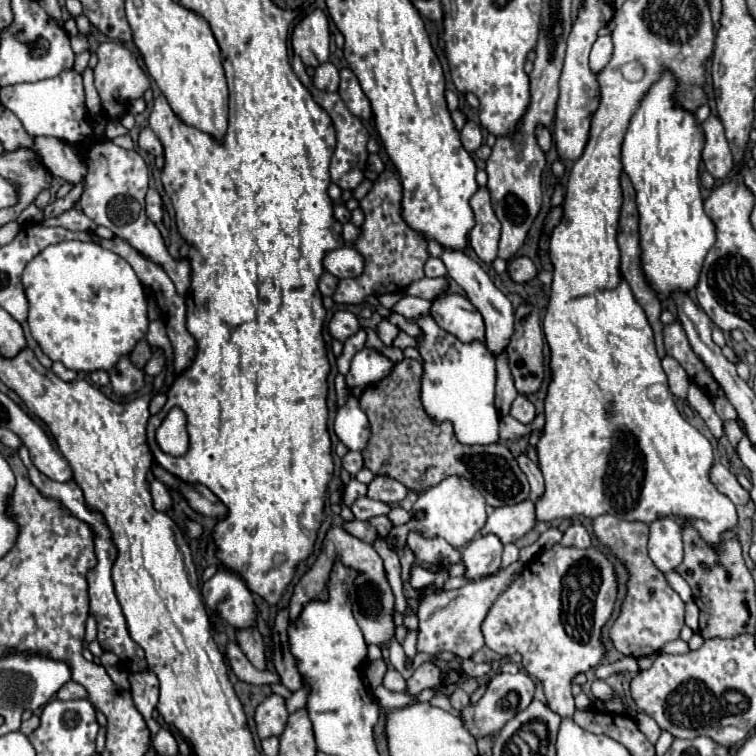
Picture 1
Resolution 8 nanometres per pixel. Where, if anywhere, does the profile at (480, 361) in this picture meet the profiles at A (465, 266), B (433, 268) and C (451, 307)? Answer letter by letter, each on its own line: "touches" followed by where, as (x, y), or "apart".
A: touches (489, 348)
B: apart
C: touches (453, 334)

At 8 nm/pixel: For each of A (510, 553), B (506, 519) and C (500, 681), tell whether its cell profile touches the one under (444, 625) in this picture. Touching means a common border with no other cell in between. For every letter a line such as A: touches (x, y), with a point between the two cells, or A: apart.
A: touches (509, 564)
B: apart
C: apart

